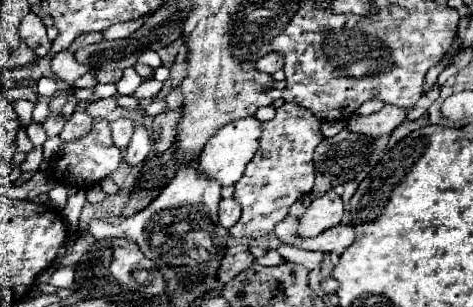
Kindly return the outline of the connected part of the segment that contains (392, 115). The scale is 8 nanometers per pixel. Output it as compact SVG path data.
M383 106L377 114L371 116L359 116L353 114L347 120L347 128L365 136L383 136L383 134L391 134L407 116L405 108L397 108L397 106Z

